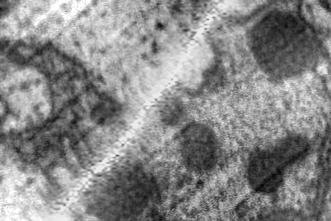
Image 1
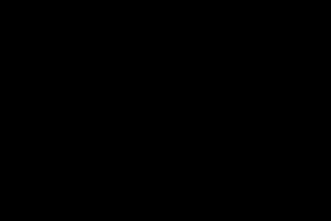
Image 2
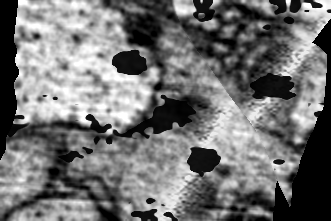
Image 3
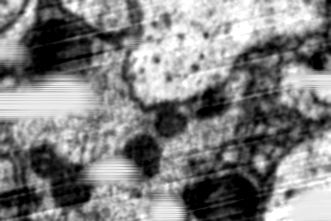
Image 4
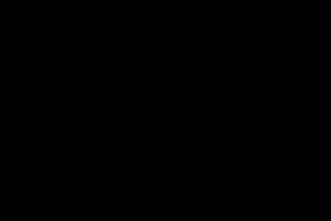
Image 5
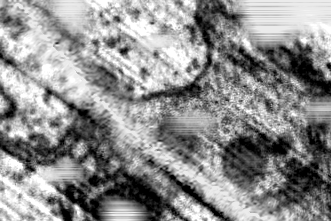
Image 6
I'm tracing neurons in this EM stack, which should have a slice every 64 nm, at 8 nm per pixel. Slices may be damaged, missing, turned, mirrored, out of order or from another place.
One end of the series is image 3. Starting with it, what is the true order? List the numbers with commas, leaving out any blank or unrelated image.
3, 6, 1, 4

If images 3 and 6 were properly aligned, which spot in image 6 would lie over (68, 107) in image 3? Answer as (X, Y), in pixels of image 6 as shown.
(185, 9)

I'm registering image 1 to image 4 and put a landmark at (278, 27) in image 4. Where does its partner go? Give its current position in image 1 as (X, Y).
(43, 38)

